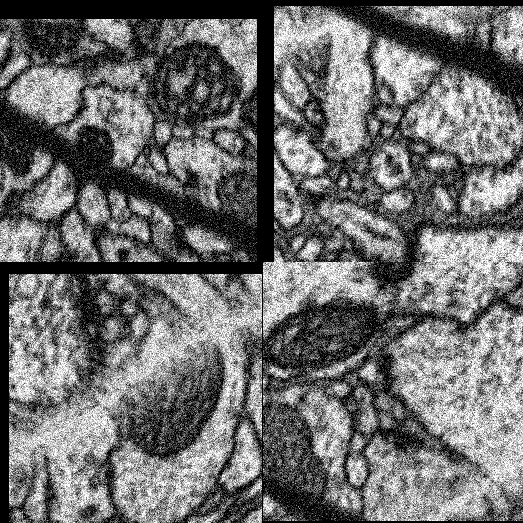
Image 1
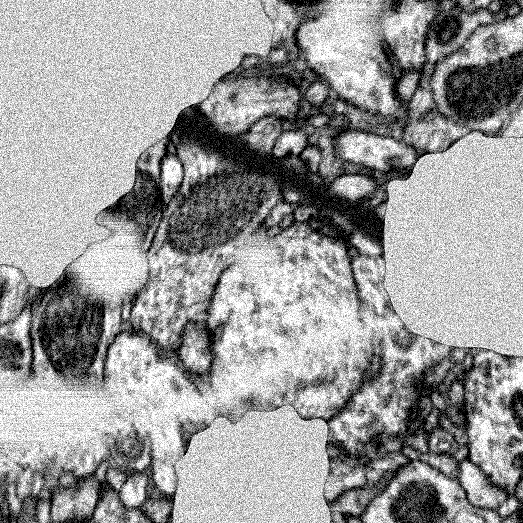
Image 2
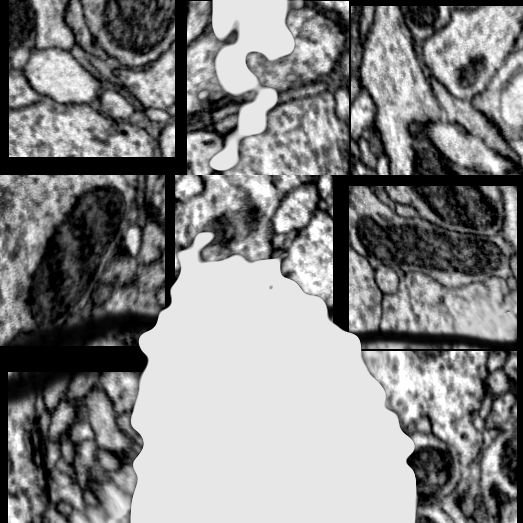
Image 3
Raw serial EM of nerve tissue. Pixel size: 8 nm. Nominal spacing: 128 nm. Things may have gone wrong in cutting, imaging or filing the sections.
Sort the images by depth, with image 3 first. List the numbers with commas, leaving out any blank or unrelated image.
3, 2, 1

